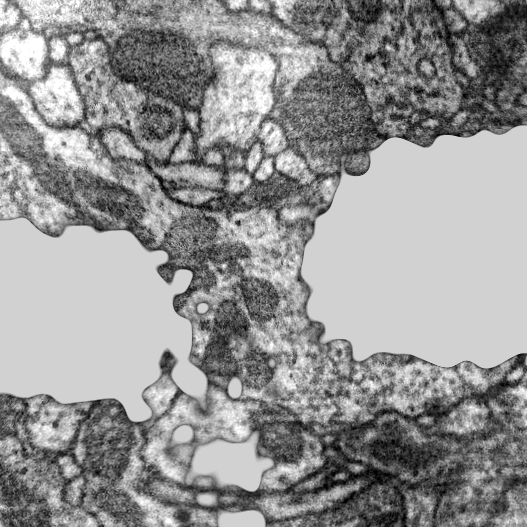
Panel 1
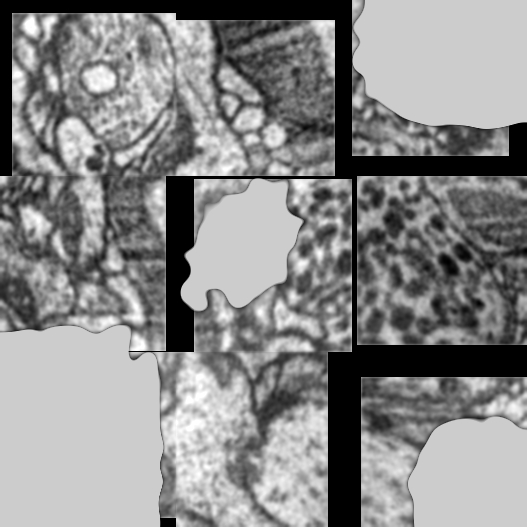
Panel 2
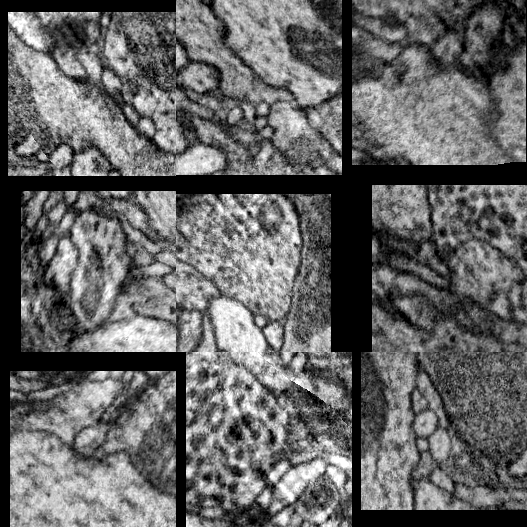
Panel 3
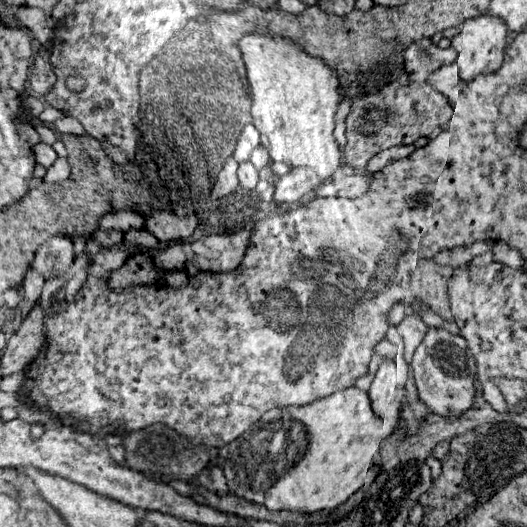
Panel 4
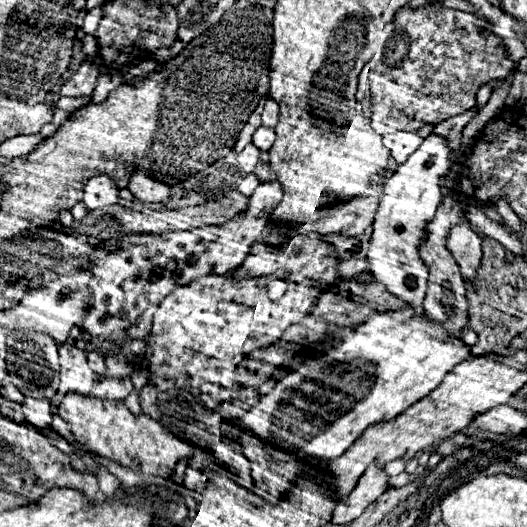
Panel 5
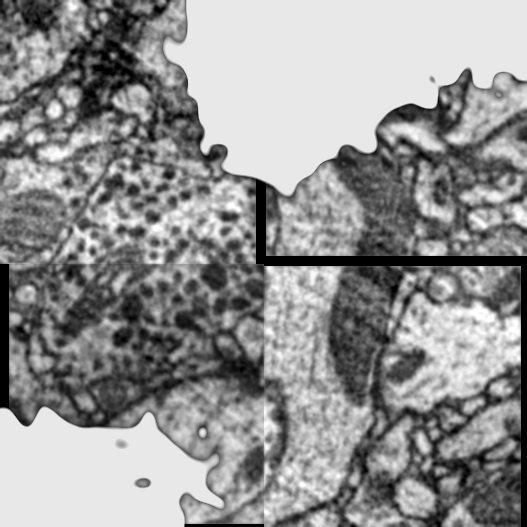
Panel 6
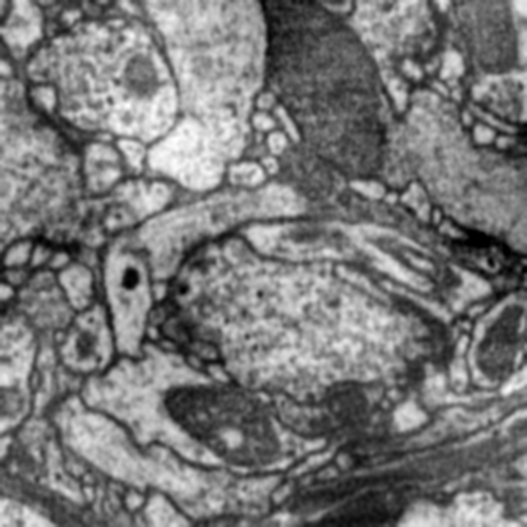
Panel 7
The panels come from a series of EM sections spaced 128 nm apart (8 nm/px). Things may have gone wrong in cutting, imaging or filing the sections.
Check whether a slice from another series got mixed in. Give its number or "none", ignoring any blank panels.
none

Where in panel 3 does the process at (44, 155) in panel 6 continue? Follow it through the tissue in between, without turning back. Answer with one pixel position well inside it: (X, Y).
(89, 169)

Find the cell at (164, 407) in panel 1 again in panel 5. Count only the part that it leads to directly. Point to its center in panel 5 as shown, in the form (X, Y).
(409, 198)

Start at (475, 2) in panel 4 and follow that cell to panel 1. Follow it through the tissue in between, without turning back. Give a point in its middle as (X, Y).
(59, 50)

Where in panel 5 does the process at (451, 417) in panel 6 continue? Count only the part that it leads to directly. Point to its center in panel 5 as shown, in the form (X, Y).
(503, 420)

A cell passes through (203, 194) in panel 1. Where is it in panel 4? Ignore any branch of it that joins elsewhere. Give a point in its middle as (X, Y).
(346, 186)

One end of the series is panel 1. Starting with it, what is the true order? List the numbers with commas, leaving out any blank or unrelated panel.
1, 4, 7, 5, 3, 2, 6

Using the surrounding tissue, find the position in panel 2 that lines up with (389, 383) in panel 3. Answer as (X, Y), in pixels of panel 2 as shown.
(199, 93)

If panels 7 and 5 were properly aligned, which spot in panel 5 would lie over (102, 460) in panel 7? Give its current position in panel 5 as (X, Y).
(413, 445)

